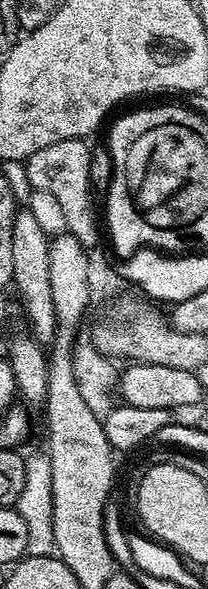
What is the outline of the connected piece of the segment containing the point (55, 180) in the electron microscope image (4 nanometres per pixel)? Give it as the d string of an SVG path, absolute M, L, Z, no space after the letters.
M85 139L80 140L65 140L64 142L52 142L52 146L44 146L44 150L36 150L36 154L32 154L24 162L24 168L26 168L26 180L30 183L29 187L31 189L42 189L56 196L57 201L60 202L61 209L64 210L64 218L67 219L66 227L71 232L75 238L77 238L87 250L93 249L93 244L98 240L98 224L100 228L100 220L94 217L94 204L90 201L90 148L86 145L87 141Z

